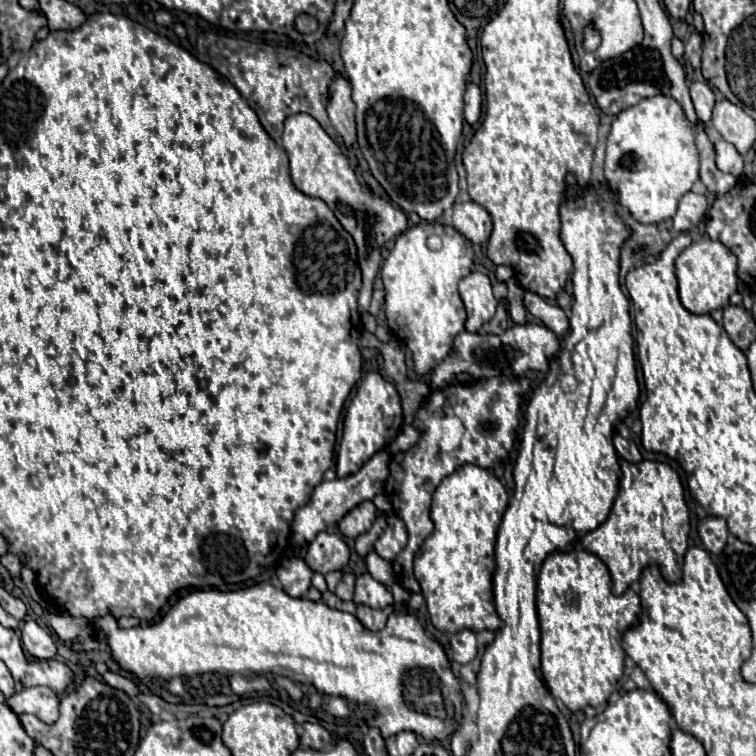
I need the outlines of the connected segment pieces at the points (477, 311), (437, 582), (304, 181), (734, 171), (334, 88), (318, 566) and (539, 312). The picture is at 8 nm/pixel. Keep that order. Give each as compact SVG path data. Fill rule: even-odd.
M470 273L460 281L460 297L466 307L466 331L478 331L482 323L490 321L496 313L498 301L492 295L490 279L484 273Z
M476 465L460 467L434 491L430 513L434 531L416 553L414 575L422 587L436 629L448 633L470 629L478 633L484 629L498 631L502 627L502 619L494 607L492 575L496 569L496 531L506 507L508 495L502 483Z
M308 113L290 115L284 121L282 145L290 159L290 175L296 189L300 189L304 195L322 199L334 211L342 227L354 237L358 249L358 263L362 269L362 289L358 295L358 309L360 313L366 313L370 305L372 285L382 263L380 249L384 247L386 241L406 231L408 219L402 209L392 207L388 201L364 191L348 157L312 115Z
M724 139L714 141L714 147L716 147L718 169L724 173L730 173L734 177L742 177L744 175L744 161L742 161L742 155L736 151L736 147L726 143Z
M336 75L334 83L330 85L330 103L328 103L328 115L336 129L336 133L342 137L346 147L352 147L356 143L356 121L354 121L354 109L352 103L352 89L350 83Z
M322 531L316 535L312 543L308 543L306 563L312 571L318 571L322 575L330 571L342 569L350 559L350 549L344 543L344 539L336 533Z
M524 293L524 307L538 319L542 319L542 323L552 329L558 337L564 337L568 333L568 317L566 313L552 303L546 303L542 297L538 297L536 293Z

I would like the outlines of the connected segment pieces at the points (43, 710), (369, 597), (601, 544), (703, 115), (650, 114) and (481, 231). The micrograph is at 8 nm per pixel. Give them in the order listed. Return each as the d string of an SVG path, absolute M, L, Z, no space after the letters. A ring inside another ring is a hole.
M28 687L20 689L8 699L14 713L32 713L40 721L52 725L58 719L60 699L50 687Z
M362 573L356 577L356 591L354 591L356 605L368 605L372 609L384 609L392 605L392 593L378 583L370 573Z
M620 459L620 471L622 475L612 511L602 525L582 537L584 549L606 563L612 577L612 591L616 595L622 595L628 587L640 581L642 569L648 565L658 565L664 579L680 581L690 523L678 473L666 463L646 459L640 463Z
M692 83L690 95L692 95L692 101L694 101L694 107L696 107L700 121L710 125L712 109L714 109L714 103L716 103L716 97L714 97L714 91L710 89L710 85L708 83Z
M656 95L656 97L648 97L648 99L642 99L638 105L632 105L624 111L620 111L616 115L616 119L612 121L612 127L610 127L610 133L608 133L608 139L606 139L606 161L604 161L604 177L608 181L608 187L612 189L616 201L626 207L630 211L630 215L640 221L640 223L662 223L670 217L674 217L676 209L678 209L678 201L682 199L684 193L688 193L692 189L692 185L698 181L698 151L696 151L696 145L694 145L694 129L692 125L686 121L684 117L684 111L680 107L680 103L672 97L666 97L666 95Z
M474 201L454 205L452 225L456 231L460 231L460 235L476 245L484 245L492 233L492 219L488 211Z

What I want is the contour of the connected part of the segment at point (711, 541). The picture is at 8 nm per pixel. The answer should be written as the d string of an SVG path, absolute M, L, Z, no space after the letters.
M708 517L704 519L700 525L698 525L698 535L704 543L704 547L718 555L724 545L726 545L726 539L728 539L728 527L726 527L726 521L720 519L720 517Z

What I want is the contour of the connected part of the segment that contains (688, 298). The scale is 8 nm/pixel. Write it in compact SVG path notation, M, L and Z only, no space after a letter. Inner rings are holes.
M708 237L696 239L688 249L684 249L676 259L676 277L680 289L680 301L690 313L712 313L716 309L724 309L728 305L730 295L738 287L736 275L736 255L724 247L720 241L712 241Z

